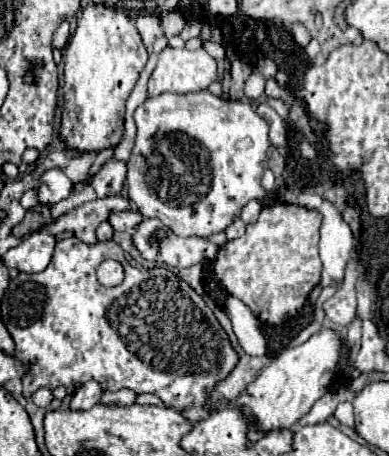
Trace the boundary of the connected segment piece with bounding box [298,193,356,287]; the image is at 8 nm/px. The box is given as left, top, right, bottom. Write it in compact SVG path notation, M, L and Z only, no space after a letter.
M300 193L298 205L314 209L322 215L320 225L320 259L322 259L322 287L342 281L344 267L356 257L356 243L350 225L342 219L342 213L326 197L318 193Z

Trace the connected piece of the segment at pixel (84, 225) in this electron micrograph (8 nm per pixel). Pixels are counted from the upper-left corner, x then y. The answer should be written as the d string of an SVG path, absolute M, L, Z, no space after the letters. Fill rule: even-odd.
M110 195L110 197L104 197L104 199L94 199L90 203L84 203L76 209L72 209L72 211L68 211L58 221L50 223L46 229L52 231L54 235L62 233L62 231L72 231L84 243L94 245L96 227L102 221L106 221L110 217L110 213L128 211L128 209L130 209L128 199L124 199L122 195Z

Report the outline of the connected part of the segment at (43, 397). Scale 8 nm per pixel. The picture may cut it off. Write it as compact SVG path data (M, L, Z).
M38 389L34 395L32 395L32 401L38 405L38 407L48 407L52 403L52 389Z

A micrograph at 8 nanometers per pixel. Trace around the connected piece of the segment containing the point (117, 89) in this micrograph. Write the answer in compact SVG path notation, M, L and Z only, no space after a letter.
M88 5L82 9L76 29L64 49L64 61L62 139L74 151L100 151L118 145L124 133L124 103L148 61L136 25L126 13L120 15L112 7Z

